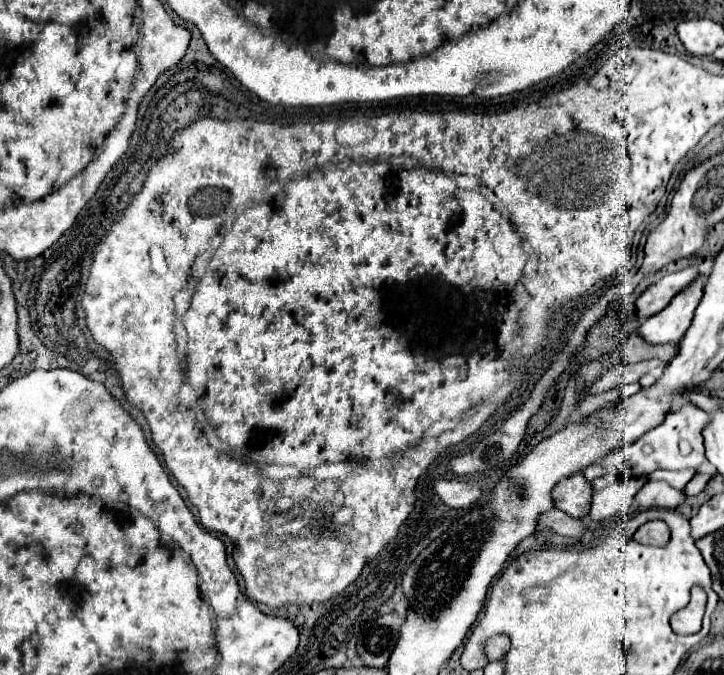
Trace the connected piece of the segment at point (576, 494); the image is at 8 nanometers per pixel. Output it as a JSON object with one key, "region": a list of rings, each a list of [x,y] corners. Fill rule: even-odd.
{"region":[[[579,473],[559,483],[553,491],[555,507],[571,517],[585,517],[591,509],[591,483]]]}

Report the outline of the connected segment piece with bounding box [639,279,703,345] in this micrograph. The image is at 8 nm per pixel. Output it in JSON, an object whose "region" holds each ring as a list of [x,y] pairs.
{"region":[[[697,279],[691,287],[687,287],[687,291],[679,293],[671,301],[671,305],[667,305],[663,311],[649,317],[639,327],[643,341],[651,345],[679,343],[691,325],[691,319],[699,305],[701,295],[703,295],[703,281]]]}

